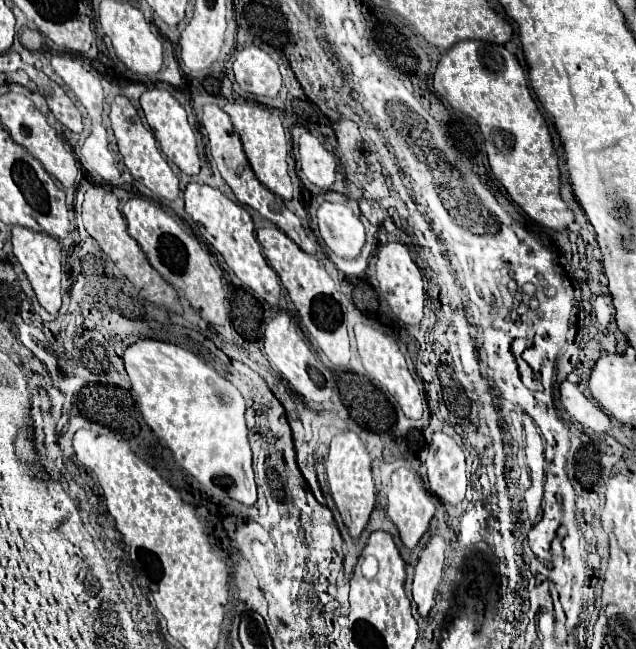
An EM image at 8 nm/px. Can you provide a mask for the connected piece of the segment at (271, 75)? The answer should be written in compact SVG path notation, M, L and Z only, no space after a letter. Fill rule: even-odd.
M248 45L236 53L234 75L238 85L256 97L276 97L280 91L280 71L278 63L260 47Z

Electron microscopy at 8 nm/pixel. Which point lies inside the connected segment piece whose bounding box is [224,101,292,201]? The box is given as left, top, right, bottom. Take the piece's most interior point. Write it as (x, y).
(262, 134)

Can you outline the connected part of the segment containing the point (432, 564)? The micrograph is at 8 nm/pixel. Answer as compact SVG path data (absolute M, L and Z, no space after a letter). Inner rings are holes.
M434 535L428 541L428 545L422 549L416 569L414 569L412 597L422 617L426 617L434 605L436 587L442 579L442 567L444 567L444 539L440 535ZM436 561L440 563L436 565Z

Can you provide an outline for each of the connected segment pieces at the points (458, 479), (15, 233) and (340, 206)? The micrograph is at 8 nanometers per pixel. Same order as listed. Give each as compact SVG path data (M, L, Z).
M434 433L424 465L432 493L442 503L458 505L468 487L464 453L460 451L460 445L446 433Z
M12 227L12 247L18 263L22 265L36 297L38 303L50 313L56 315L60 309L60 281L62 281L62 255L60 255L60 243L54 237L48 237L46 233L34 233L24 227Z
M324 201L318 207L318 229L328 249L338 257L358 257L366 239L362 221L344 203Z

